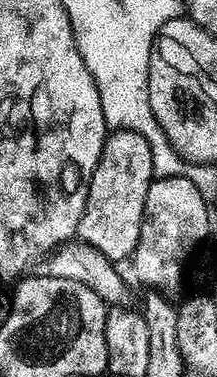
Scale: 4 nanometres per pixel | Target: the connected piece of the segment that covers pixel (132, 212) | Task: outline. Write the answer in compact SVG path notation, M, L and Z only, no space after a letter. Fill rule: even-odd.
M134 129L110 132L89 181L85 213L79 219L76 236L103 251L114 263L121 263L124 257L126 260L139 243L147 191L154 179L153 156L147 139Z

